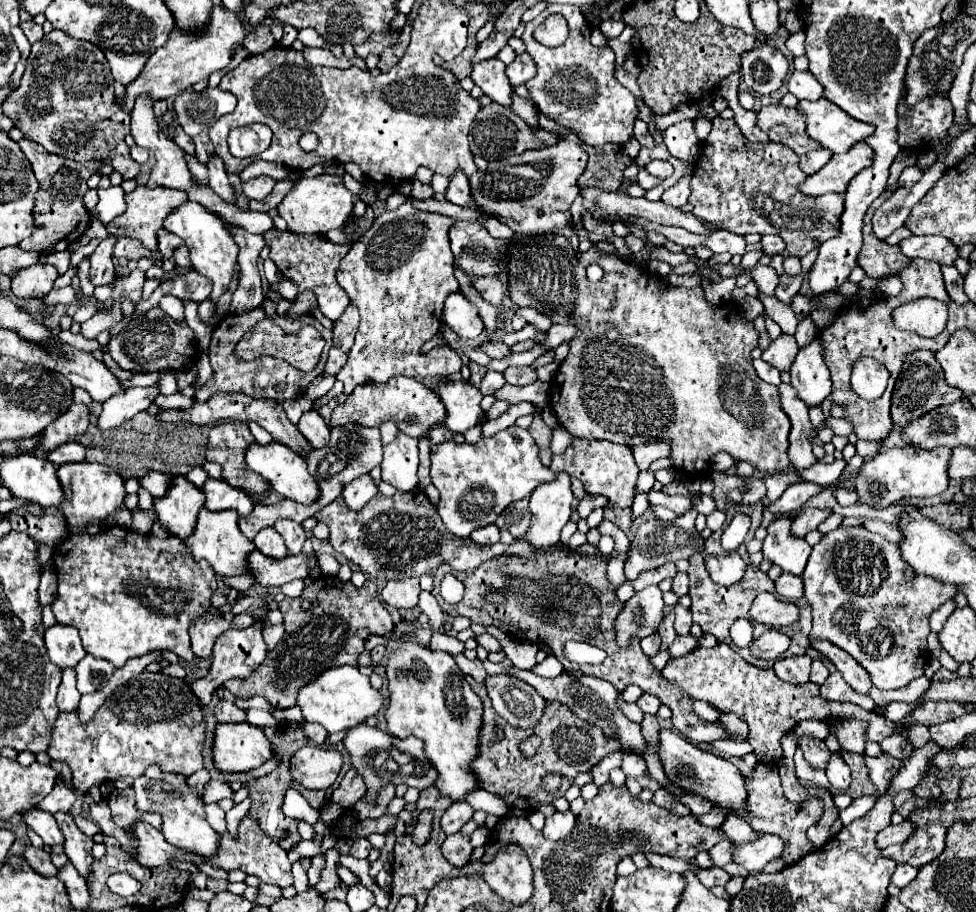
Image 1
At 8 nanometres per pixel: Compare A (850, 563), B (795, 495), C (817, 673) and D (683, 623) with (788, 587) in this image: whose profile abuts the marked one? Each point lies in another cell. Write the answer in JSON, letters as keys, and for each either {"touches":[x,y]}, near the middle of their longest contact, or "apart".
{"A":{"touches":[803,585]},"B":"apart","C":"apart","D":"apart"}

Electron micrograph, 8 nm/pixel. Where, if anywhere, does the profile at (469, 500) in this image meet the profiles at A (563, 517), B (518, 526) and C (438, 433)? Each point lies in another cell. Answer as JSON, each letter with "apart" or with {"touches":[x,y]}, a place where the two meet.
{"A":{"touches":[542,484]},"B":{"touches":[507,507]},"C":{"touches":[441,441]}}

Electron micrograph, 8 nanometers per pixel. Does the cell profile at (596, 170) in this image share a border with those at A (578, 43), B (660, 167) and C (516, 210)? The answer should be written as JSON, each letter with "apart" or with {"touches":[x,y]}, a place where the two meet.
{"A":{"touches":[601,144]},"B":"apart","C":{"touches":[585,163]}}

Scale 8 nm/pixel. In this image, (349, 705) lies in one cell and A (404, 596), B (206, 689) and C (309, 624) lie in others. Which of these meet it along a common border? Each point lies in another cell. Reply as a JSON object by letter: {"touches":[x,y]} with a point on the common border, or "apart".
{"A":"apart","B":"apart","C":{"touches":[318,676]}}

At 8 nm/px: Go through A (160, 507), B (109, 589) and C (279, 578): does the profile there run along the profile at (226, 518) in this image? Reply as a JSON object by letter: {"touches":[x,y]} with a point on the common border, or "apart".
{"A":{"touches":[195,524]},"B":{"touches":[200,560]},"C":{"touches":[246,559]}}

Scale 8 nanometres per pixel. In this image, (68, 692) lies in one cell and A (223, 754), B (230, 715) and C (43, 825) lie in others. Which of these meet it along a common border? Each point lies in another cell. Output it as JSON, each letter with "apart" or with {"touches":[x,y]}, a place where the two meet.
{"A":"apart","B":"apart","C":"apart"}

